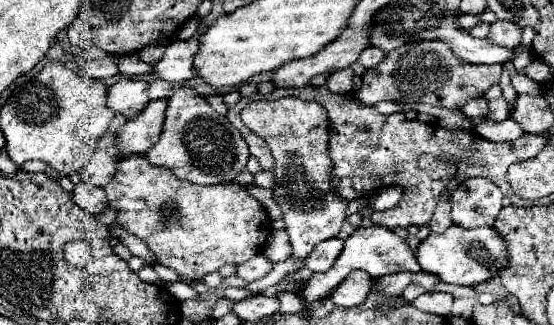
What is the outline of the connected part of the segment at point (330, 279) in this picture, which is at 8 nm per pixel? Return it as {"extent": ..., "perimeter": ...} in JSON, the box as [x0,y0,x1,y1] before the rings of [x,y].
{"extent":[299,226,419,302],"perimeter":[[[369,226],[369,228],[357,228],[347,240],[345,240],[345,248],[341,252],[341,256],[335,260],[333,268],[323,272],[323,274],[313,274],[303,290],[299,292],[301,302],[313,302],[313,300],[323,300],[325,296],[331,296],[331,292],[339,286],[339,282],[351,272],[351,270],[365,270],[369,276],[377,278],[377,276],[385,276],[385,274],[393,274],[393,272],[401,272],[401,270],[409,270],[409,272],[419,272],[419,262],[415,258],[415,254],[411,252],[409,244],[397,236],[395,232],[391,232],[389,228],[383,226]]]}

